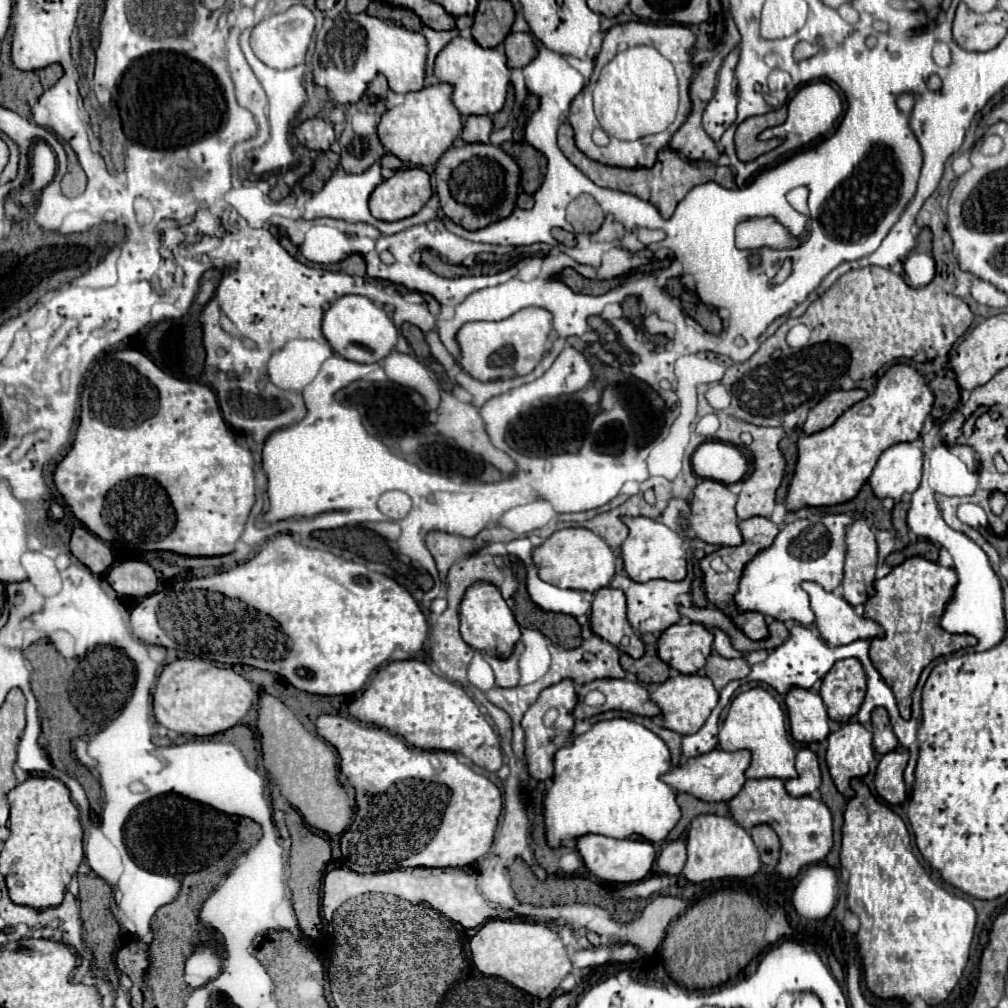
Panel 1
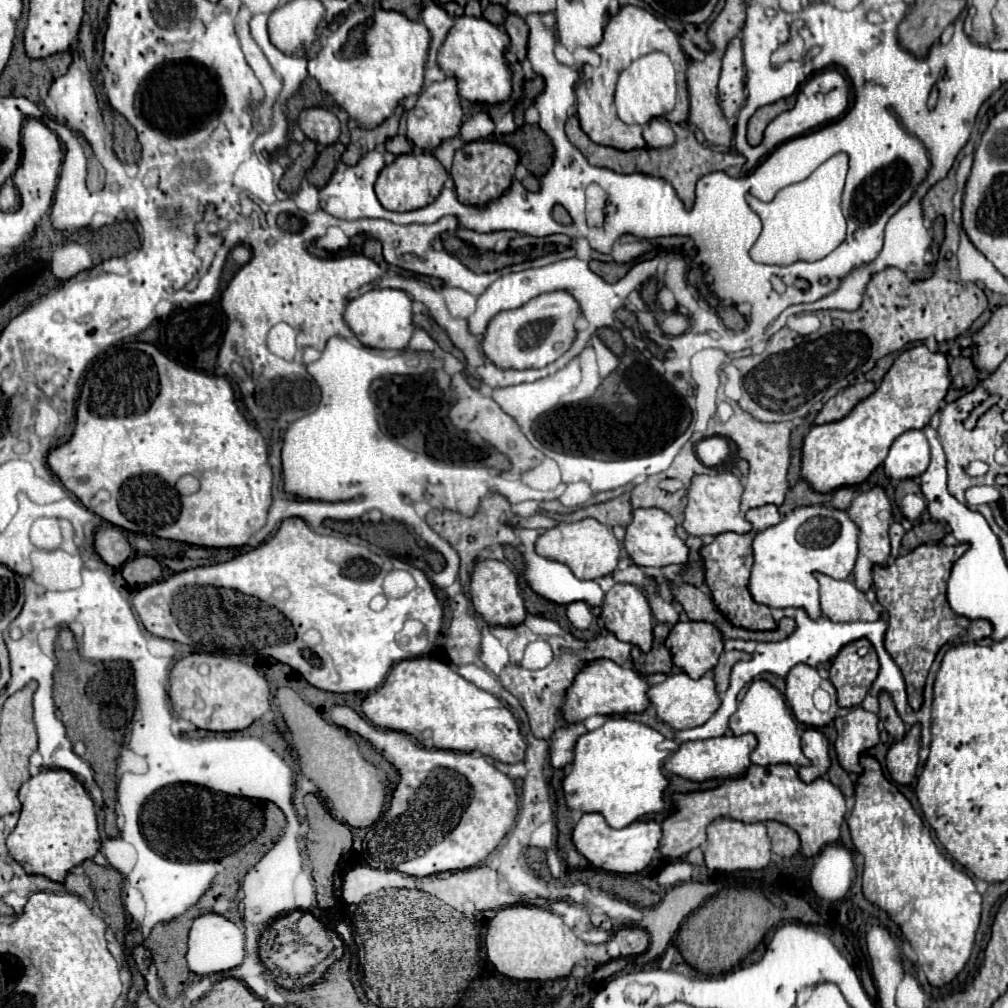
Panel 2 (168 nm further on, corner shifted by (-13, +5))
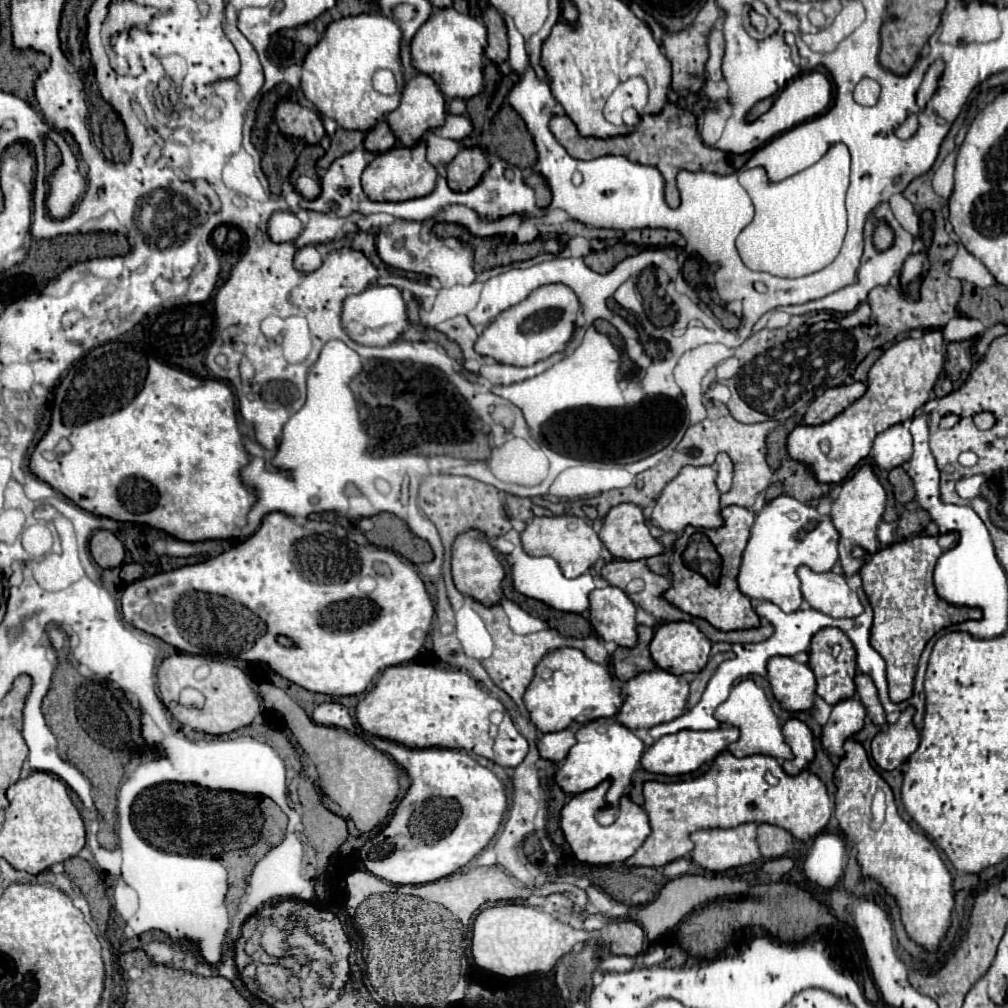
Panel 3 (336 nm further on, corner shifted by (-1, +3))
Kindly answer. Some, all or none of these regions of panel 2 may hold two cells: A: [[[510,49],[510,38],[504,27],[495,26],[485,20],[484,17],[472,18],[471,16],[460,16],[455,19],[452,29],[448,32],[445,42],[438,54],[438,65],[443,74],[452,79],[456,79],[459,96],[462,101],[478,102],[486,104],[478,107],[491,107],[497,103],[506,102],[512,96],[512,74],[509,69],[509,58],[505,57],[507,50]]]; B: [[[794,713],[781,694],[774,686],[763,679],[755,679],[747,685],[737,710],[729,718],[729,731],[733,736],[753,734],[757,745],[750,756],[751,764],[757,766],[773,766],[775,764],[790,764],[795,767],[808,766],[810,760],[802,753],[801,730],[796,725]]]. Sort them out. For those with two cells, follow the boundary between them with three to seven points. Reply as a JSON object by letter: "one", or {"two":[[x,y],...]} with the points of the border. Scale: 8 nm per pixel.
{"A":"one","B":"one"}

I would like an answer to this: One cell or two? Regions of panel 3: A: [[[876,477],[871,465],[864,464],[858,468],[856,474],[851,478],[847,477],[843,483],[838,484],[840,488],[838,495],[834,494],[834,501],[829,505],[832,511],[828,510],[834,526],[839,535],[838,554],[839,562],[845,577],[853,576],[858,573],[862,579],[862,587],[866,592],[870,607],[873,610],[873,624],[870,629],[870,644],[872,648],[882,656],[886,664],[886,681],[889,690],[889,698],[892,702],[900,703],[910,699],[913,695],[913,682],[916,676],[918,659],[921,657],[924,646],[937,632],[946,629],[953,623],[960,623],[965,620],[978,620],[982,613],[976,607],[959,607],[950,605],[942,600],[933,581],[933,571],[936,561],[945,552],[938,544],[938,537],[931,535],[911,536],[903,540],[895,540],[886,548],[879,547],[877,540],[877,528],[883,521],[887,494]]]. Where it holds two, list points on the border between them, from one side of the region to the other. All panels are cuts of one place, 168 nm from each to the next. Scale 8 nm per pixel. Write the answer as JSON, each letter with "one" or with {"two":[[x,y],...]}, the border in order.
{"A":{"two":[[879,547],[859,568],[858,572]]}}

